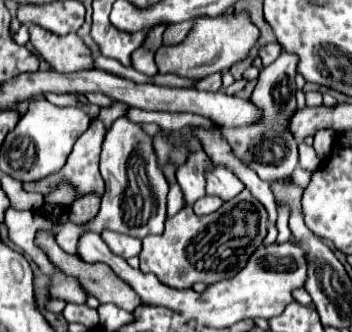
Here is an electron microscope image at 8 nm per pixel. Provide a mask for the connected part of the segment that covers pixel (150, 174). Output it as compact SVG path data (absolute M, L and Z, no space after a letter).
M125 116L117 118L107 132L103 140L101 160L99 160L99 172L105 180L105 194L101 198L101 208L95 218L91 218L85 224L67 222L67 226L55 228L57 244L65 252L75 252L79 234L83 230L97 230L101 234L103 230L113 230L119 234L145 238L149 234L161 234L163 222L165 222L165 198L169 192L169 184L157 166L157 158L151 146L151 136L145 134L139 124L129 122Z

